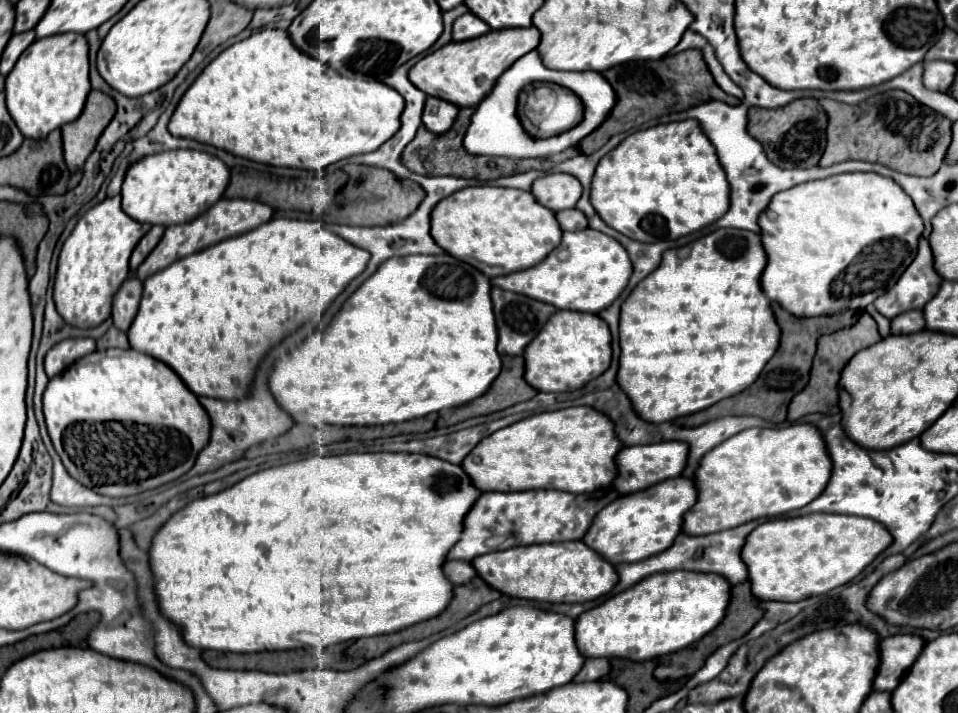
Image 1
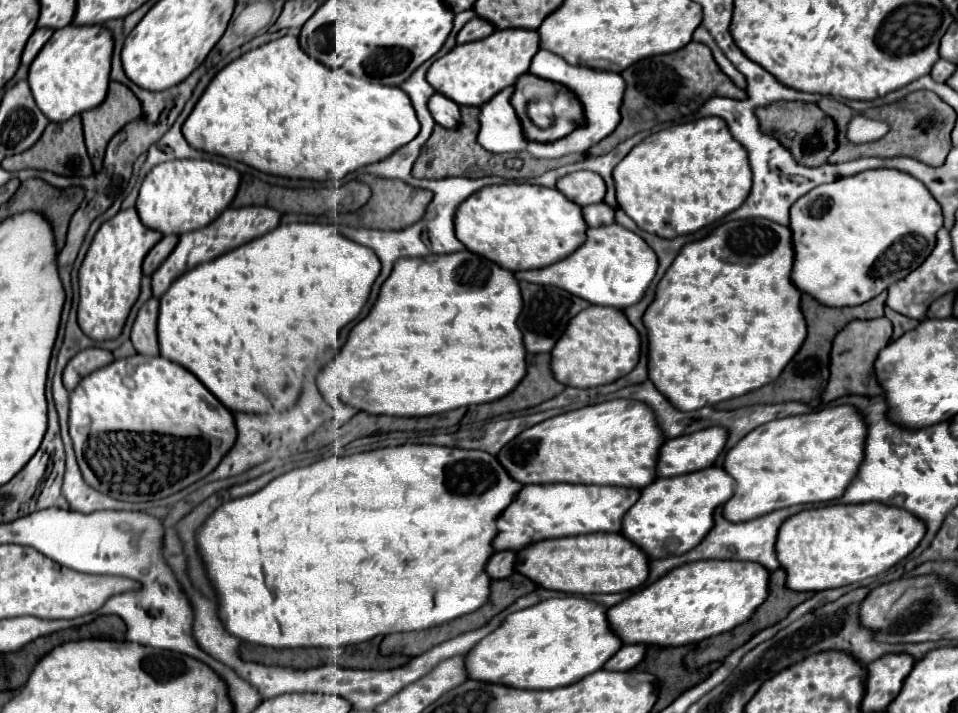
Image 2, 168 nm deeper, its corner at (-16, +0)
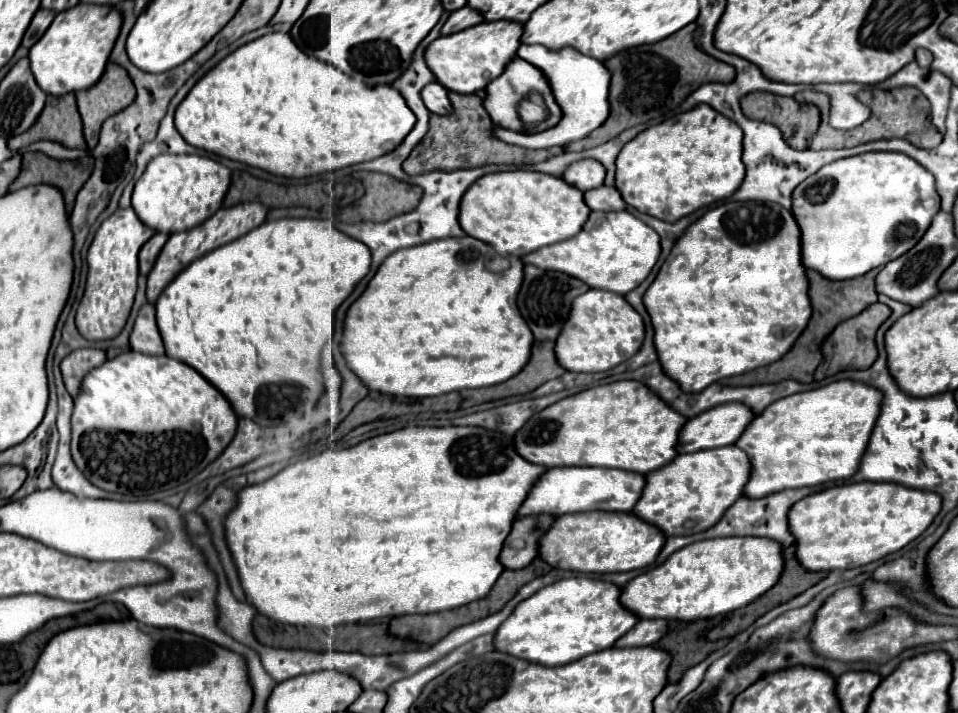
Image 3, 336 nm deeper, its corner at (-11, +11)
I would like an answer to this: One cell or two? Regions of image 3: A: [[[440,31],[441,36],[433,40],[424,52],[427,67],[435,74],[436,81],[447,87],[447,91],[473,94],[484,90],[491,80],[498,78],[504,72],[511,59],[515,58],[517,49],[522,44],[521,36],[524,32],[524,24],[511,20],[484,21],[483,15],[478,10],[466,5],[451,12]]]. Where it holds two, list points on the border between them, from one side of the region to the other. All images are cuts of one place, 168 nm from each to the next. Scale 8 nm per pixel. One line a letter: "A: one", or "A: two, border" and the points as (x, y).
A: two, border (484, 21), (449, 35), (441, 35)

